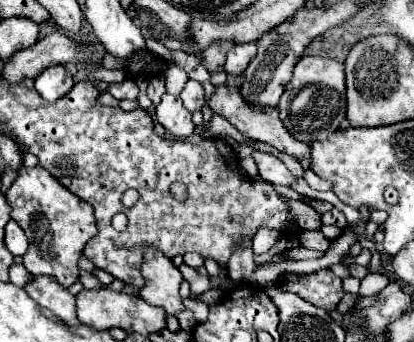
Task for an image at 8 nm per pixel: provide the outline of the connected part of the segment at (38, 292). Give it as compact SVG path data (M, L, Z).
M31 275L31 281L25 285L25 291L45 309L53 311L67 325L77 325L75 315L75 297L49 275Z

